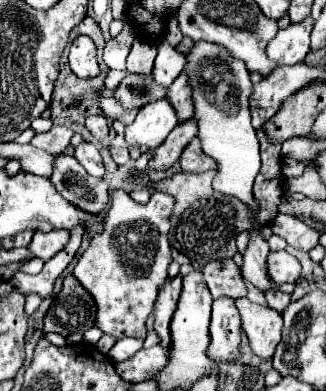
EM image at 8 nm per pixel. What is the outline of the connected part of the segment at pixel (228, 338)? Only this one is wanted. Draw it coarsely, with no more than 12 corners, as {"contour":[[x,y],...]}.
{"contour":[[232,298],[212,306],[208,356],[238,356],[240,314]]}

